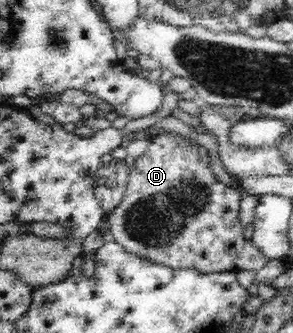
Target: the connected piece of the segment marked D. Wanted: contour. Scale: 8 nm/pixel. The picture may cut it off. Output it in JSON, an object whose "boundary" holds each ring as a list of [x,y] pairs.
{"boundary":[[[161,133],[150,138],[148,149],[130,169],[125,195],[105,219],[109,221],[110,238],[128,252],[175,270],[193,268],[208,274],[241,270],[258,272],[263,269],[270,259],[252,240],[243,236],[243,226],[239,222],[239,201],[244,194],[218,181],[209,167],[209,161],[205,146],[176,133]]]}

